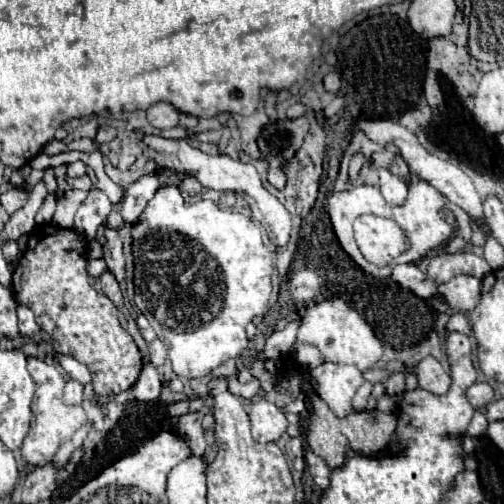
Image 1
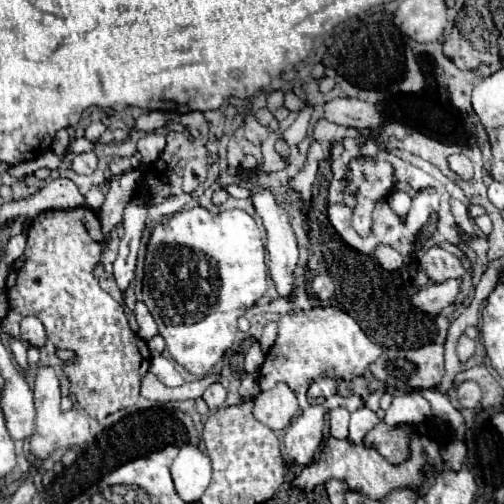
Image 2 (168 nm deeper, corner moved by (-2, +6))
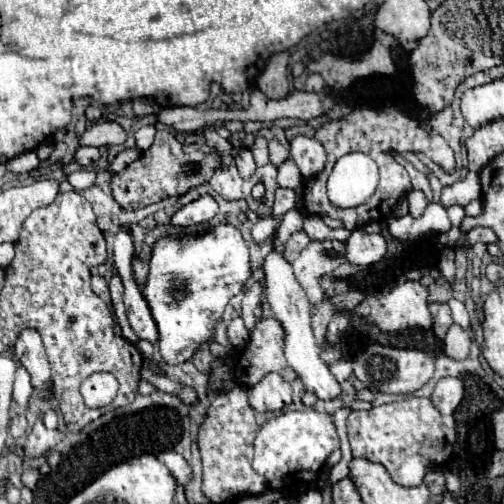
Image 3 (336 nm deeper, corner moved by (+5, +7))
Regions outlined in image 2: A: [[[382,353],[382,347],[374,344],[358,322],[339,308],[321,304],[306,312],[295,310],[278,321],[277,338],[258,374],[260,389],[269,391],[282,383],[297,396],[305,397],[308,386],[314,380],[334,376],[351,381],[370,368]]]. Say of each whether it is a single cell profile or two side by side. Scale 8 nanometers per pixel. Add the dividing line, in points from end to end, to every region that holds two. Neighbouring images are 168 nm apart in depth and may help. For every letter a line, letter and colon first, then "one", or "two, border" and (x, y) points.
A: one

